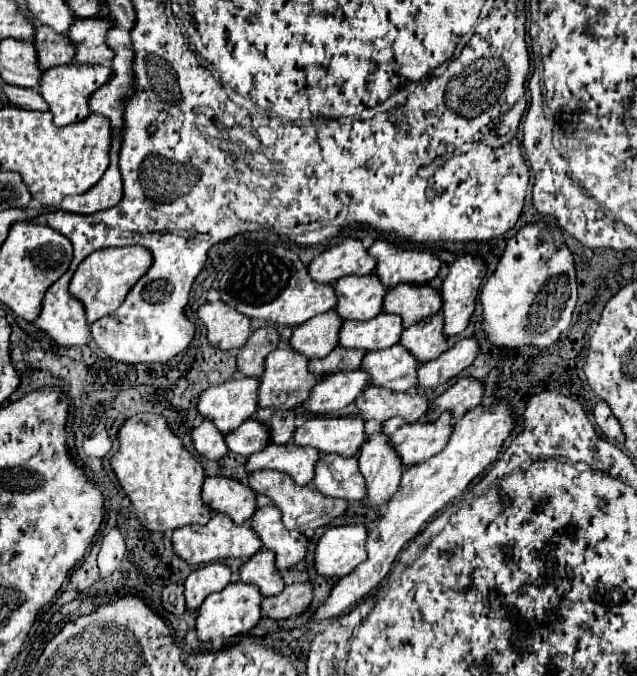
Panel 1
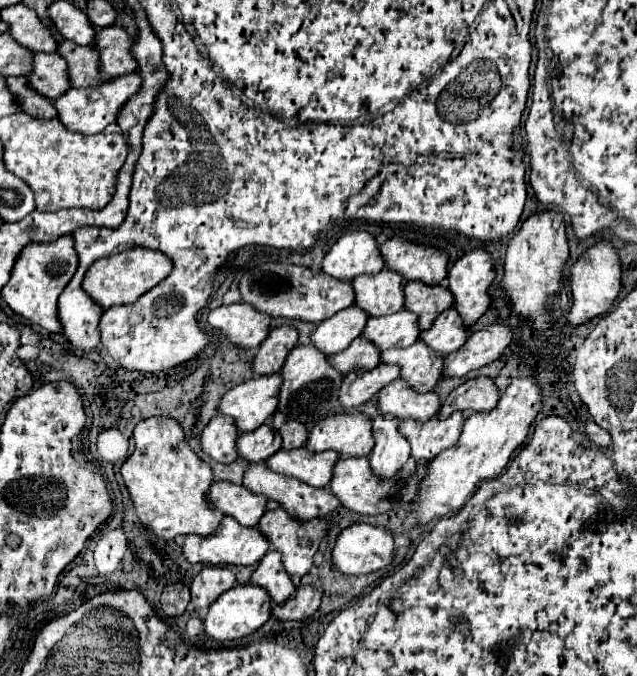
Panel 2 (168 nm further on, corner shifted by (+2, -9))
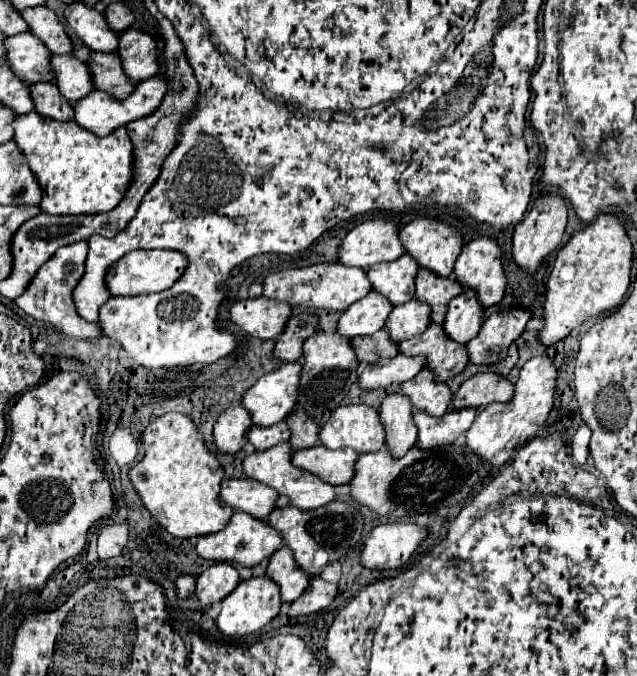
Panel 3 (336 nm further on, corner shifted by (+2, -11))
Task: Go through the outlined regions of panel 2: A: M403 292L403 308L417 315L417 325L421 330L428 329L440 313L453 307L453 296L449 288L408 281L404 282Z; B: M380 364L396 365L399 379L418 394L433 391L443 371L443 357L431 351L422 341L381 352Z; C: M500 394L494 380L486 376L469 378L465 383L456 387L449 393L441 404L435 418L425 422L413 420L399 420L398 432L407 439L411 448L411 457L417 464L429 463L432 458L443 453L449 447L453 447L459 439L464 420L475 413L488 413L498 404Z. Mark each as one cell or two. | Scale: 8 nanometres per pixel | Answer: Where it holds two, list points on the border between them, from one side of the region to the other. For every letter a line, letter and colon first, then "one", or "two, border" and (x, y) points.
A: one
B: one
C: two, border (466, 416), (462, 412), (454, 411), (443, 419), (435, 418)

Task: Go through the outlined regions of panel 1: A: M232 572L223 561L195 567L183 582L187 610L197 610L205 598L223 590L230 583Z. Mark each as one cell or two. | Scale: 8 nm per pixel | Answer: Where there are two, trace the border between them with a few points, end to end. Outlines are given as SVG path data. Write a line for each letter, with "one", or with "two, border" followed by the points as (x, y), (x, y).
A: one

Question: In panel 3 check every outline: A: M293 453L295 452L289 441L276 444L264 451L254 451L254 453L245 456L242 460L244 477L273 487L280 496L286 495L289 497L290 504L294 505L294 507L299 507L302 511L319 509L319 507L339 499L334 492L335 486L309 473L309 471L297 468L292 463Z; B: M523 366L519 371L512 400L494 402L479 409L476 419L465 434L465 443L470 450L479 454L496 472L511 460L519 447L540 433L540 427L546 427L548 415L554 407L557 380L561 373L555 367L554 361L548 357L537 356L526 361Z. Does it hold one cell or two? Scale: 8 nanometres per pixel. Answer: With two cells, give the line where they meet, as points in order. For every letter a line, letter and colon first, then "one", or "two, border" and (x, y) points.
A: one
B: one

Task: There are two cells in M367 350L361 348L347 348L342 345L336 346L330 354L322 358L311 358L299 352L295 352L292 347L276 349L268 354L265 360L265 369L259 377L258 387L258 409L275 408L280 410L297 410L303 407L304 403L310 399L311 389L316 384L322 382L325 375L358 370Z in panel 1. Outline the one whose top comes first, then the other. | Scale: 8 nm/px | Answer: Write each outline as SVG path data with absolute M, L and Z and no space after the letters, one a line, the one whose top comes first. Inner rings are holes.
M338 345L327 356L309 359L309 369L315 375L322 375L322 377L336 372L358 370L366 352L367 350L361 348Z
M292 347L276 349L268 354L265 360L265 369L259 377L258 387L258 409L275 408L280 410L297 410L303 407L310 399L311 389L322 382L322 375L315 375L309 369L309 358Z

